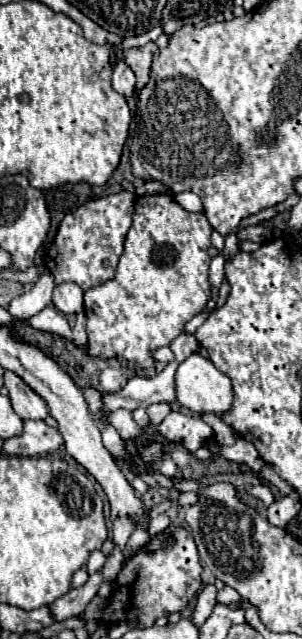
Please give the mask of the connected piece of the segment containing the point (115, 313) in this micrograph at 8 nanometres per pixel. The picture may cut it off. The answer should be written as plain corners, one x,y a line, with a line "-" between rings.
155,193
135,199
133,225
115,277
85,293
89,355
103,359
117,355
141,369
155,365
151,351
181,335
185,323
205,311
211,299
207,253
211,231
205,213
183,209
173,195

